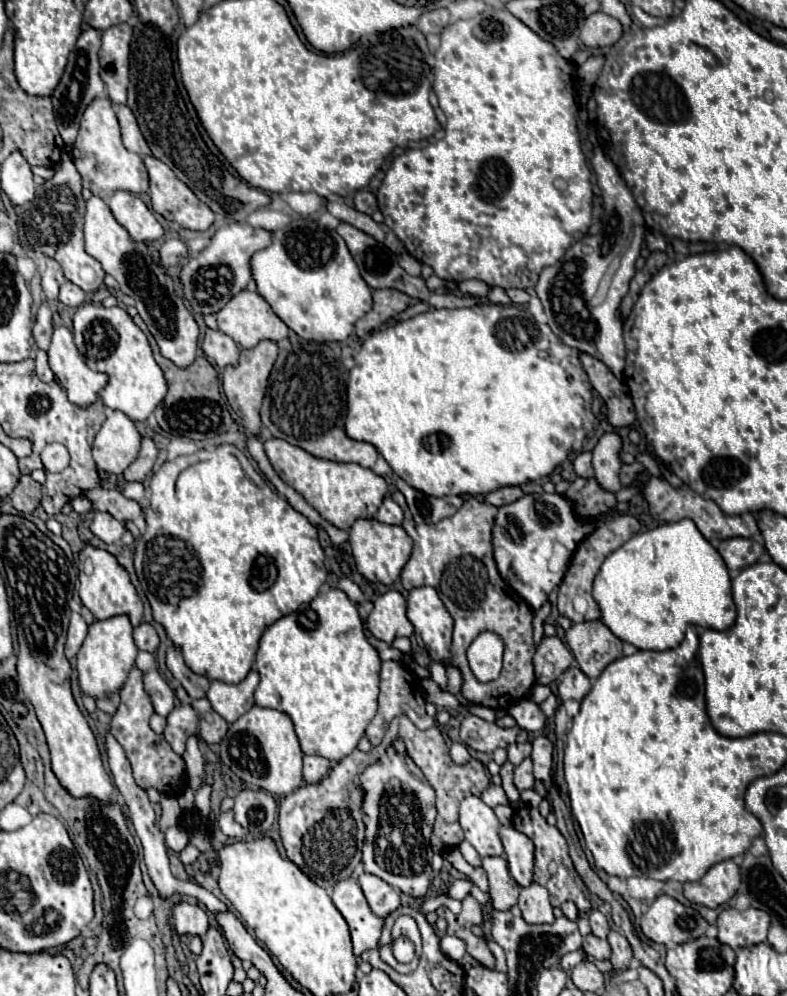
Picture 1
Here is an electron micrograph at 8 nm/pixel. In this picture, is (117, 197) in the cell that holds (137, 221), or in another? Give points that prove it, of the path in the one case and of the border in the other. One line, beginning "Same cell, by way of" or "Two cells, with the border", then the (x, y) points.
Same cell, by way of (125, 213)

